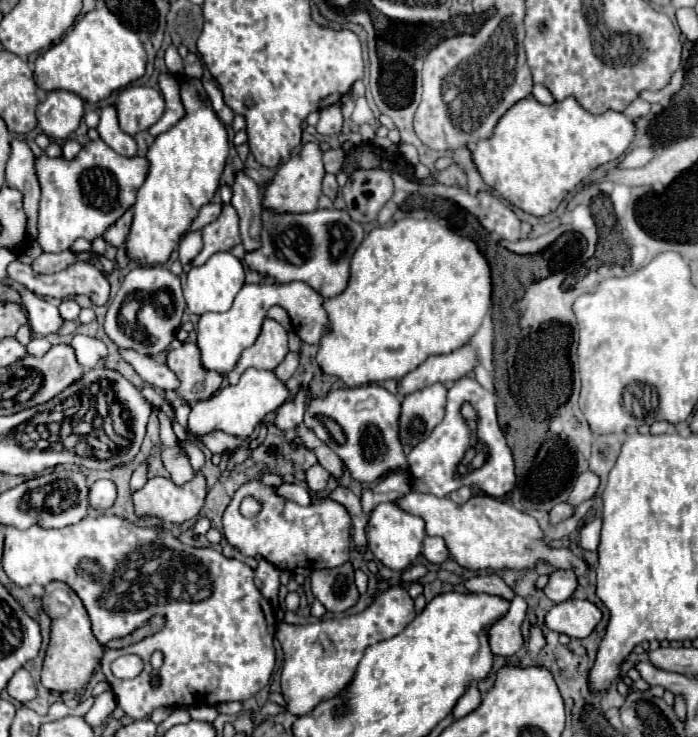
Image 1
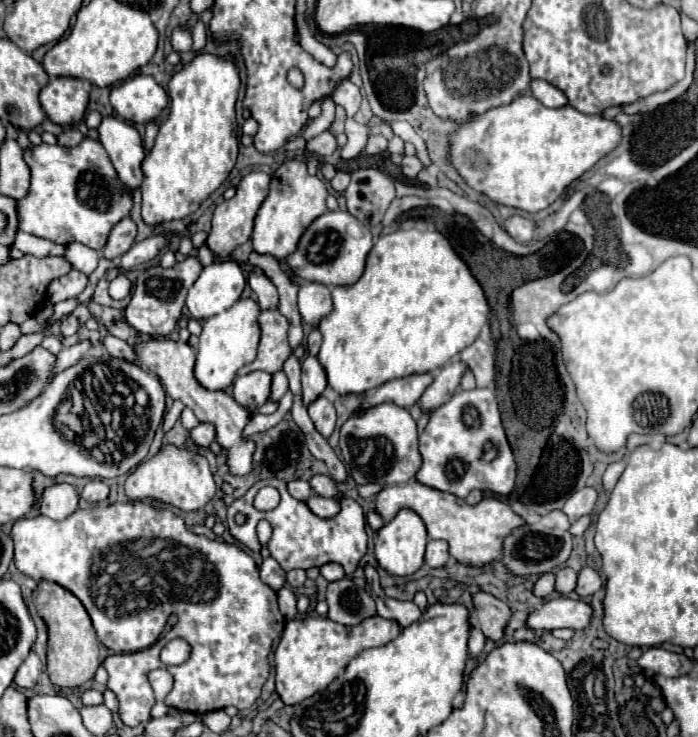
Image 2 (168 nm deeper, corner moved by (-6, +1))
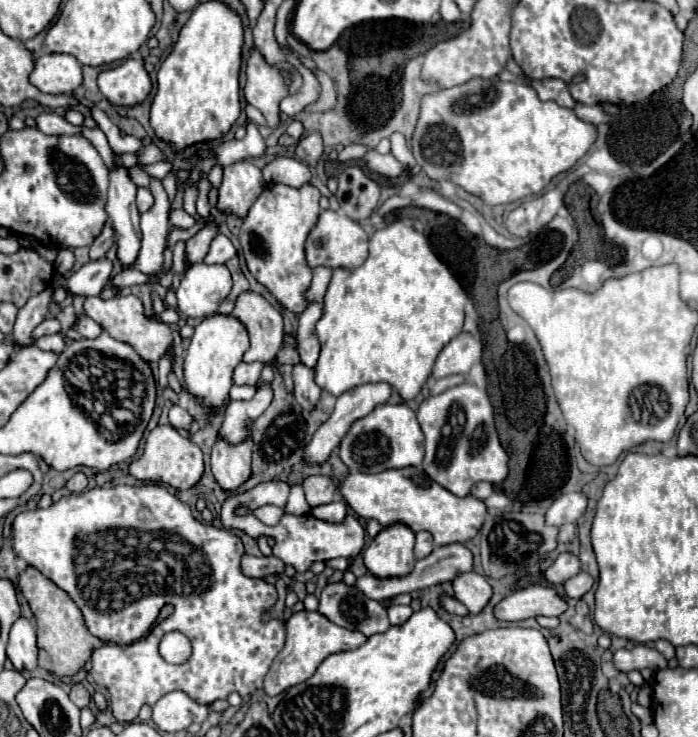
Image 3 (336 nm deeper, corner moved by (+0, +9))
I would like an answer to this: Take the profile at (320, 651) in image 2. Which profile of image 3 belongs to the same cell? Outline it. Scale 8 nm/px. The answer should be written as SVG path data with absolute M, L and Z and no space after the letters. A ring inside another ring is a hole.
M299 611L293 613L293 617L287 621L287 643L283 647L283 651L275 657L269 673L265 675L265 693L267 695L279 695L281 691L303 683L305 679L309 679L317 667L321 665L321 661L333 653L339 651L351 651L357 649L359 645L365 643L365 635L361 635L359 631L349 631L343 627L337 627L335 623L329 623L329 619L325 619L321 613L317 611Z

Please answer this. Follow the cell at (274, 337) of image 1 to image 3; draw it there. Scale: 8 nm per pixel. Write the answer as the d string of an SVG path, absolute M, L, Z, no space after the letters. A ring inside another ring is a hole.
M245 291L237 297L231 315L245 325L251 339L251 349L245 353L243 361L269 363L281 349L285 335L281 313L265 297Z

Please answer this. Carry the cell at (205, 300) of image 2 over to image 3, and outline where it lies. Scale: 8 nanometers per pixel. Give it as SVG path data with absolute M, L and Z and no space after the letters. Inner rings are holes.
M191 265L177 289L177 309L185 317L205 319L231 291L231 273L225 265Z

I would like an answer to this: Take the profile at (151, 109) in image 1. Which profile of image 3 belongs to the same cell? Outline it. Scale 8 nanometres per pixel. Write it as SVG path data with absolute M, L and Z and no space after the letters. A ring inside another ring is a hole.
M127 57L117 67L105 69L97 75L101 93L115 105L141 103L151 91L151 79L141 59Z

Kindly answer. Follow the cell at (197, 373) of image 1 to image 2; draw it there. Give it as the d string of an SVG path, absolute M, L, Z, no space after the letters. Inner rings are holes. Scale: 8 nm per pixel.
M151 339L151 341L143 341L141 345L135 347L137 355L141 357L141 365L147 371L153 371L165 393L171 399L179 399L183 401L185 407L189 407L197 419L201 423L213 423L217 427L217 443L229 451L229 471L233 475L245 475L251 471L251 455L255 445L251 441L245 441L241 437L243 427L249 423L249 415L245 411L245 407L239 407L239 403L235 403L233 397L229 397L225 391L209 391L205 389L197 379L195 379L195 349L189 343L181 343L181 341L171 341L171 339Z

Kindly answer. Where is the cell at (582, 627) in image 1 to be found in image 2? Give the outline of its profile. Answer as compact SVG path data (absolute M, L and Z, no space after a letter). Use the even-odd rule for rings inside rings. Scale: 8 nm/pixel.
M559 597L545 601L539 609L535 609L529 615L527 625L531 629L549 629L549 631L561 627L585 629L591 621L591 615L593 615L591 605L583 601L573 601L569 597Z

